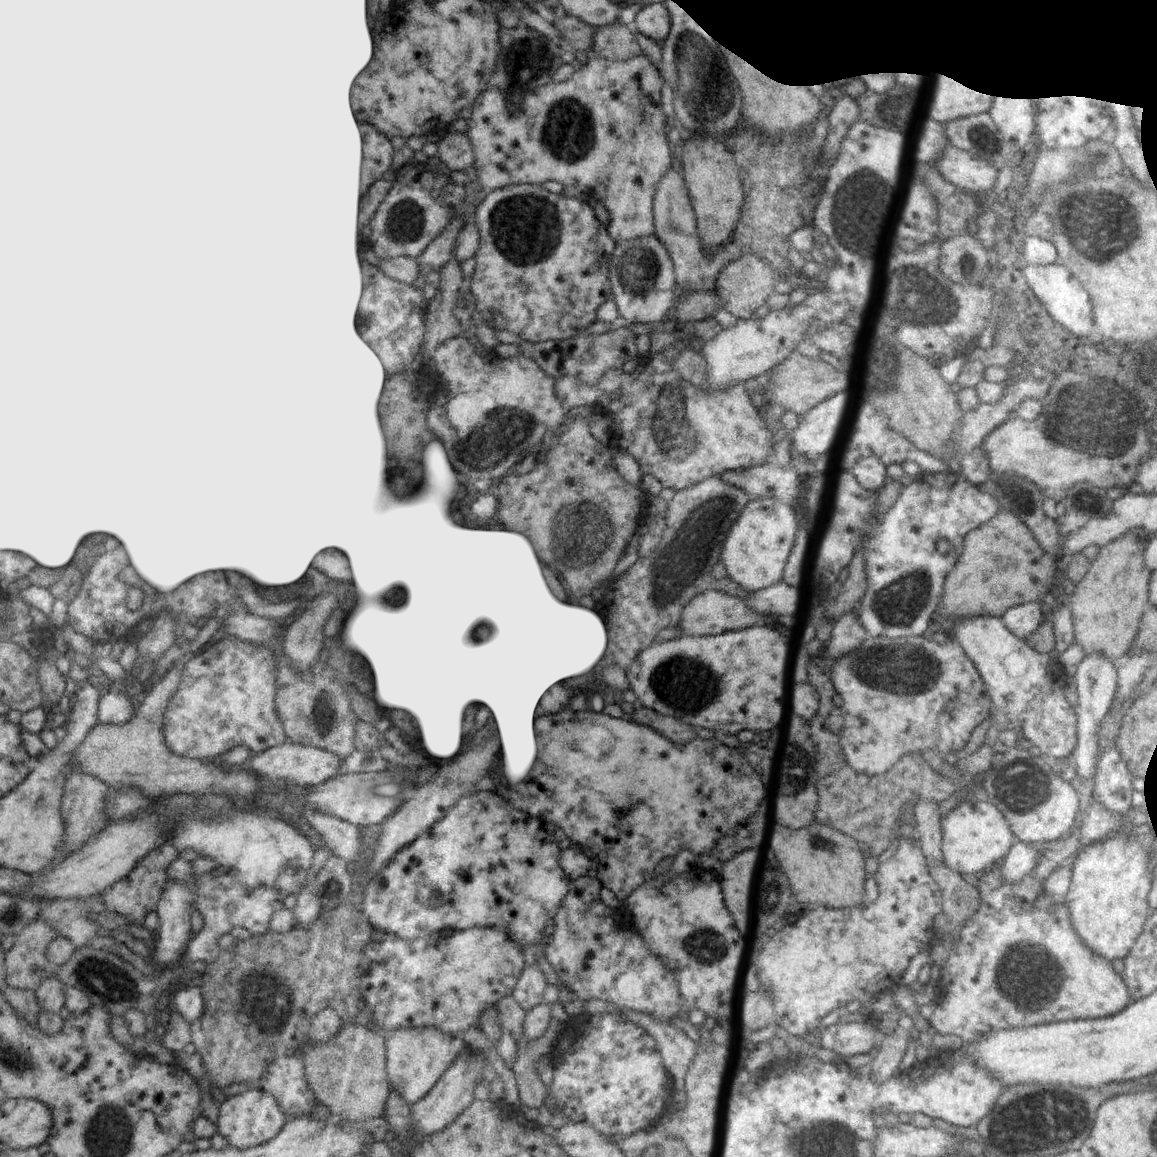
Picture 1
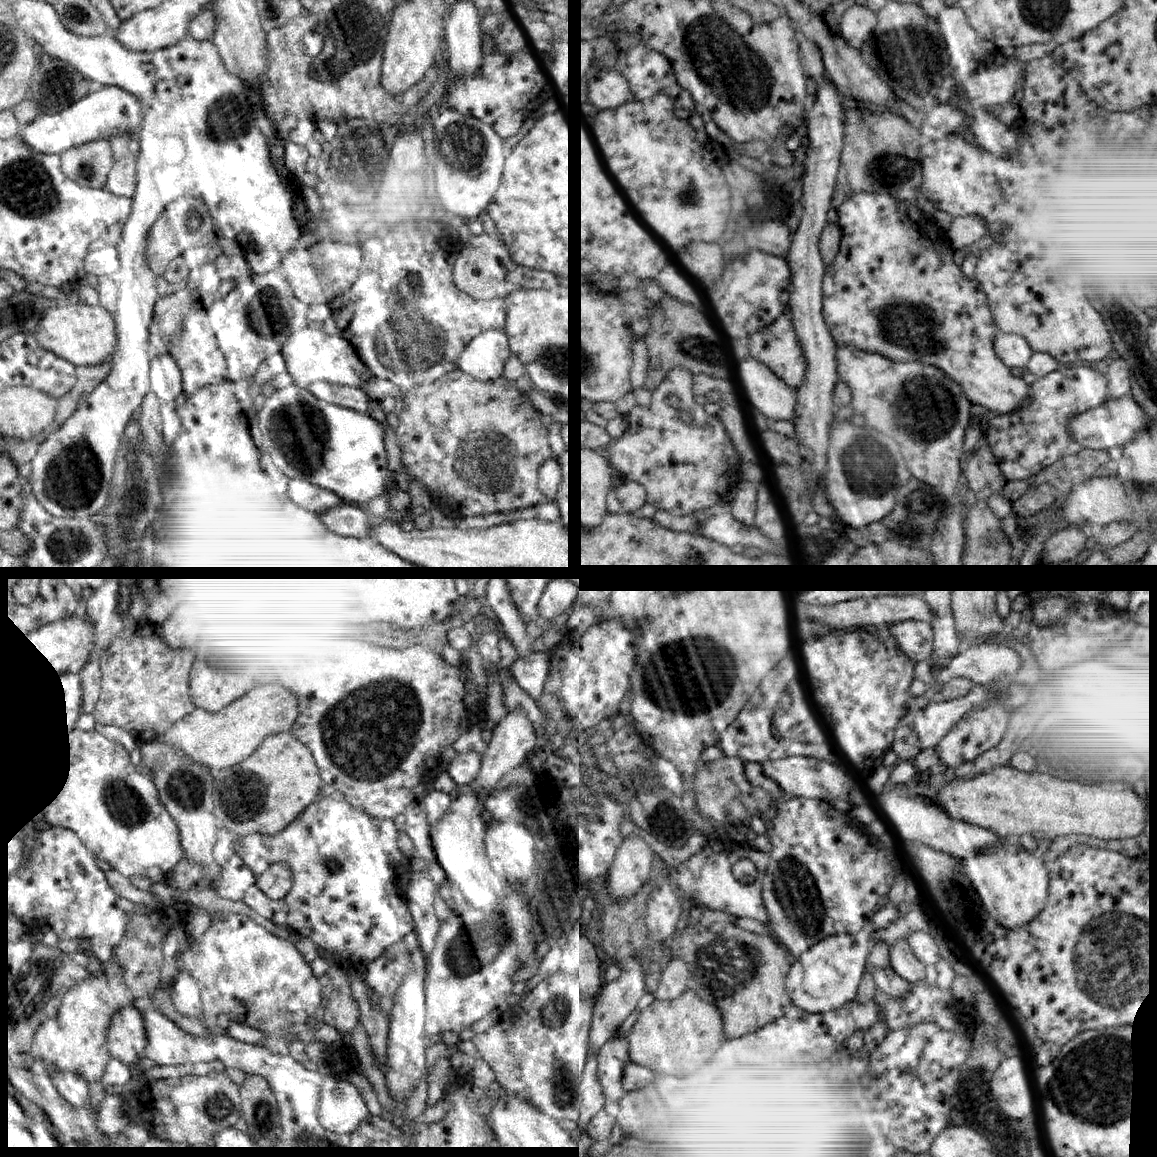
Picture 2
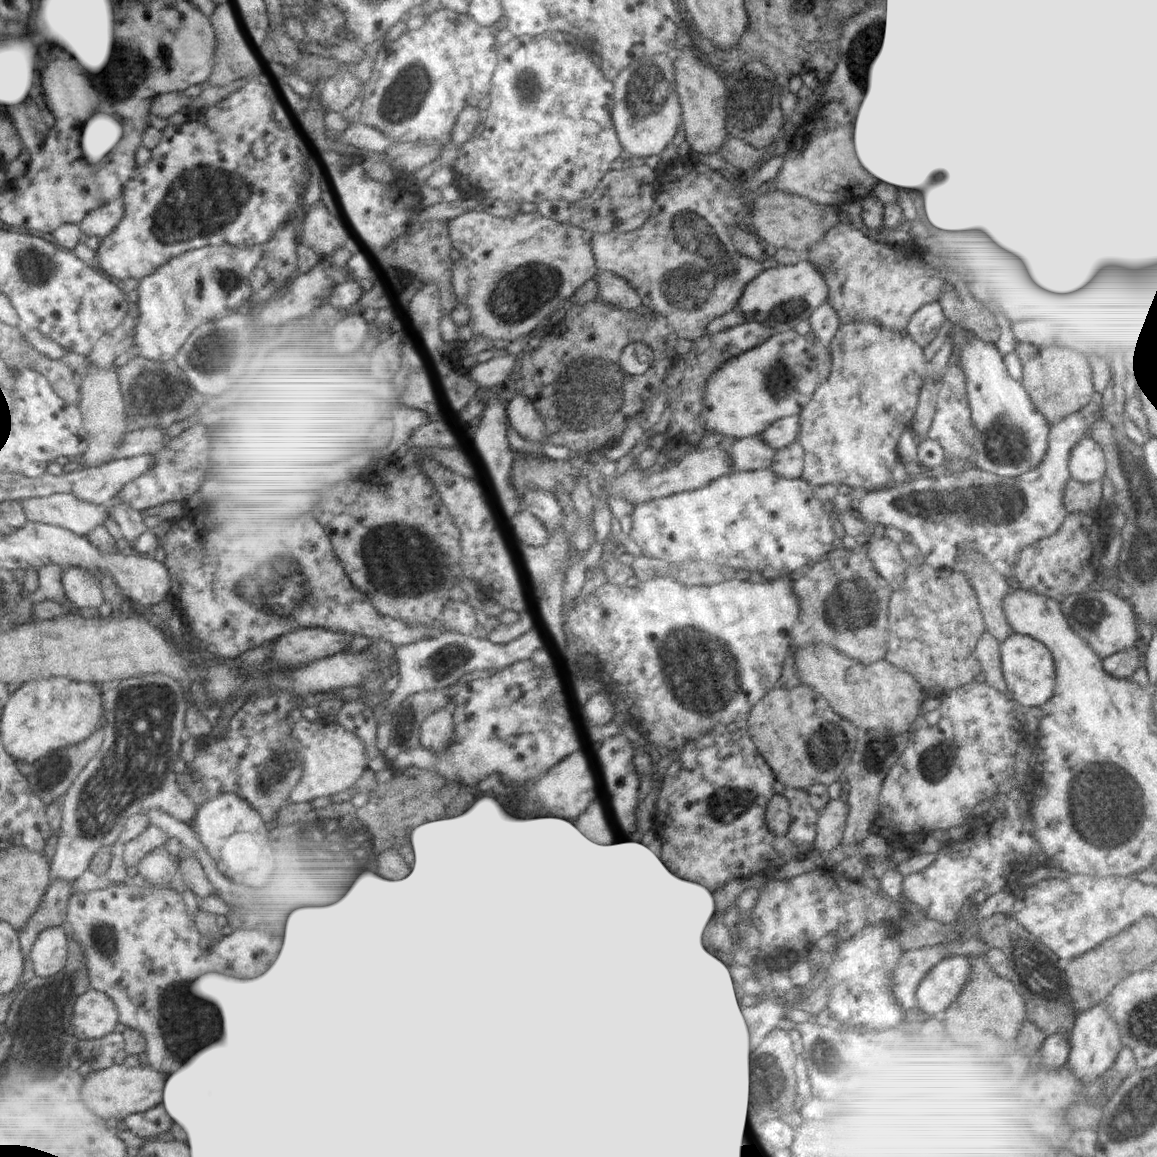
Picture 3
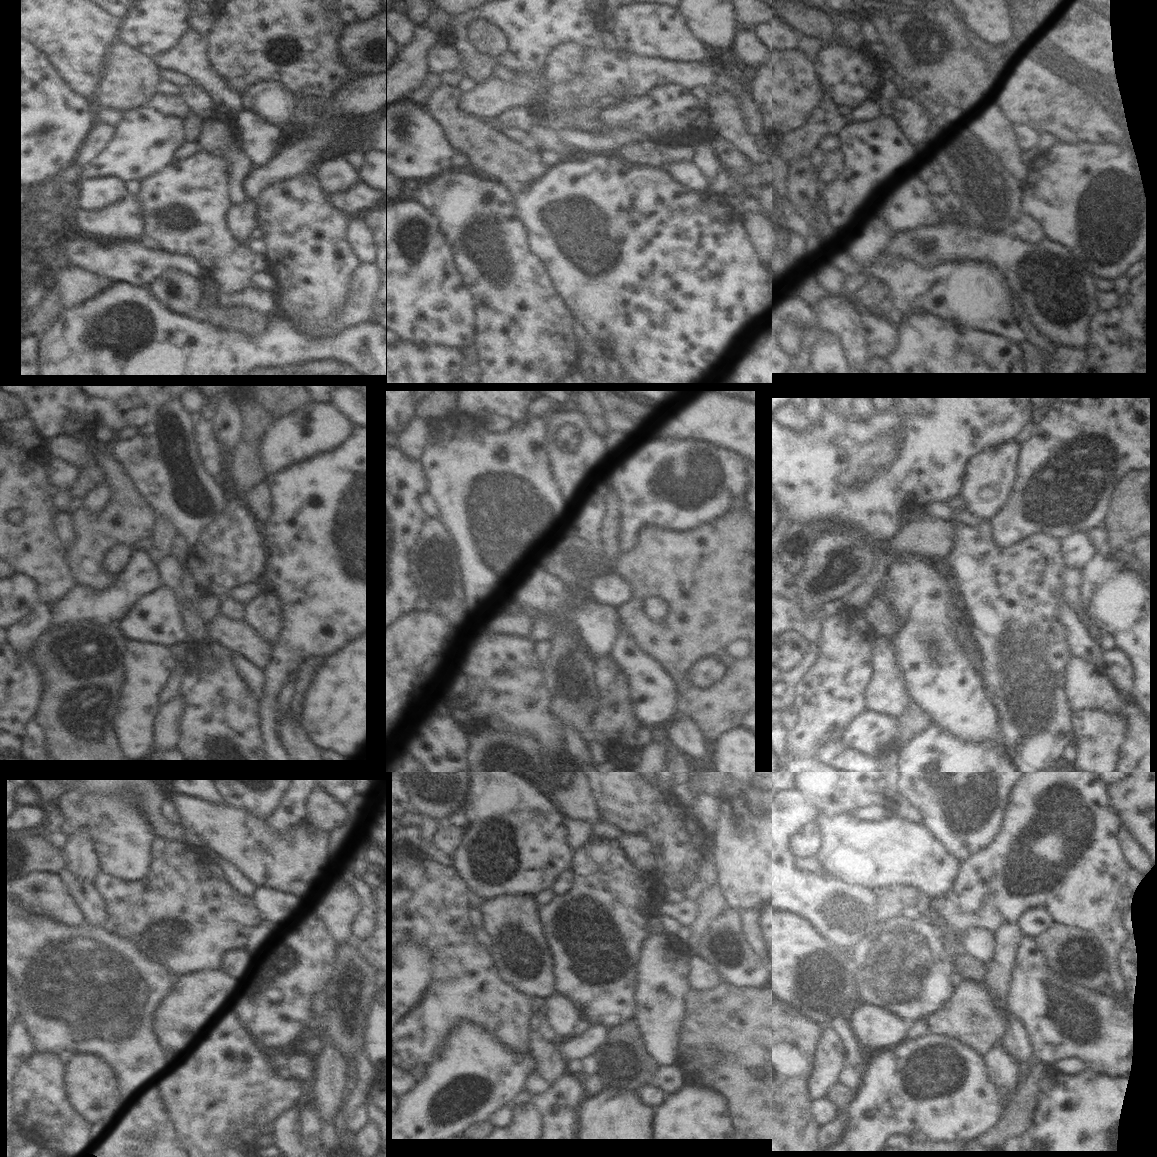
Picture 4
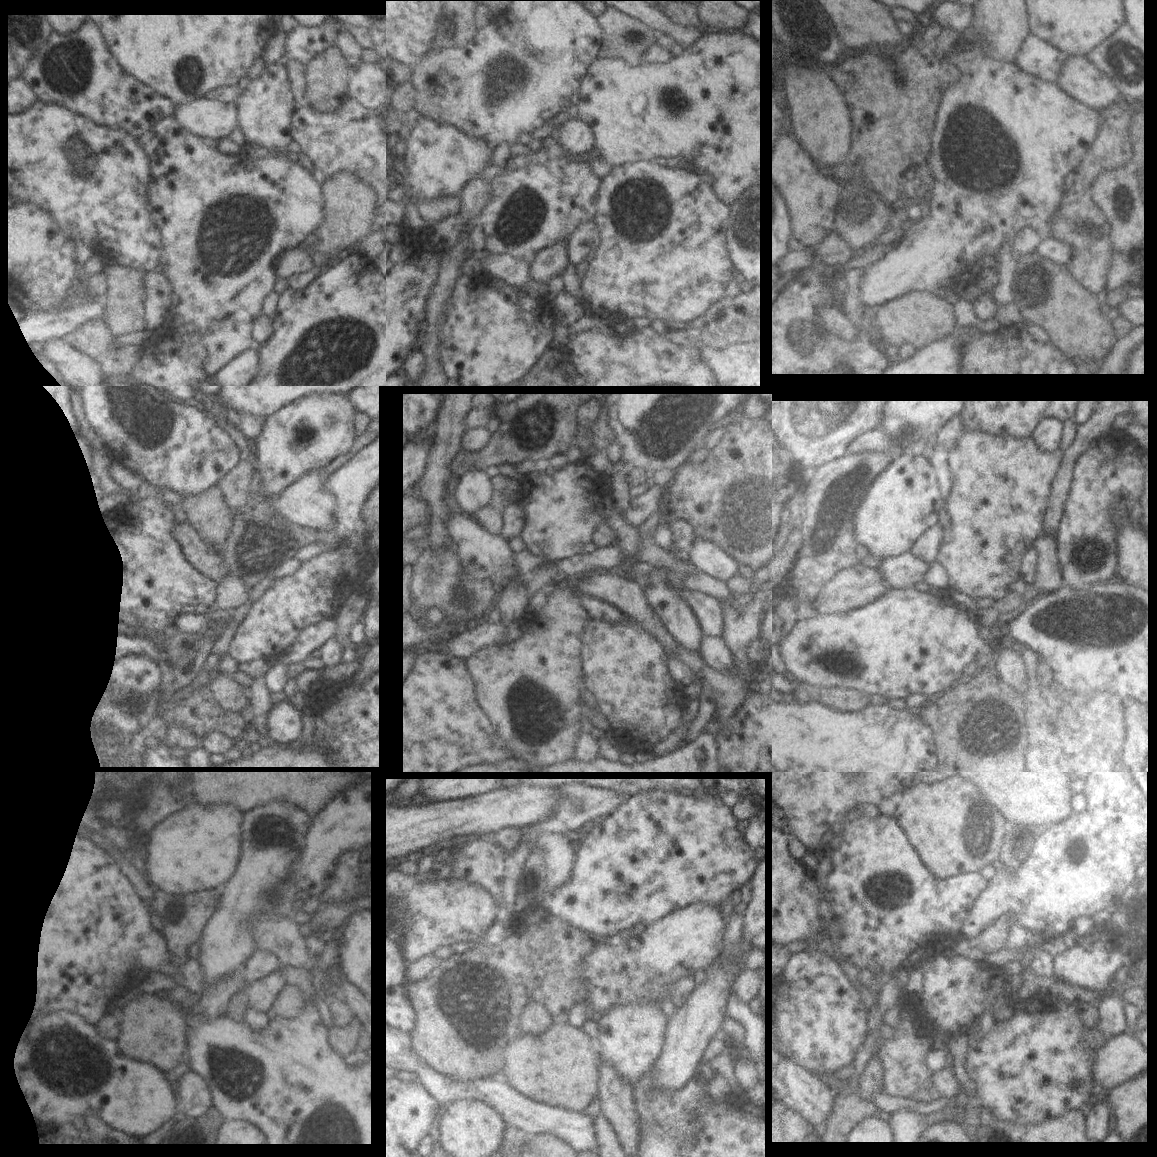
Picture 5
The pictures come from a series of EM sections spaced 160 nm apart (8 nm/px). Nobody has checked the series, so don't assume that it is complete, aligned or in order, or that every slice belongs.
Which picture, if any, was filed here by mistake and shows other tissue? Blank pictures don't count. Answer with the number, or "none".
4

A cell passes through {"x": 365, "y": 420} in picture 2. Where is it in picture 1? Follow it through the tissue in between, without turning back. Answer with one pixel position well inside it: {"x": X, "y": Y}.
{"x": 758, "y": 547}

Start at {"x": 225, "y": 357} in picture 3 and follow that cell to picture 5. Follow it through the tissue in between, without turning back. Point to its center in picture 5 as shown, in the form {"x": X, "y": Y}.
{"x": 308, "y": 503}

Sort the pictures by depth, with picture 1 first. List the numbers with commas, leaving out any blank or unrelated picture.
1, 5, 3, 2

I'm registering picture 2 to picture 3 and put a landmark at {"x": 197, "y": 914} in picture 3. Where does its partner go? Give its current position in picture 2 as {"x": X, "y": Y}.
{"x": 864, "y": 1043}

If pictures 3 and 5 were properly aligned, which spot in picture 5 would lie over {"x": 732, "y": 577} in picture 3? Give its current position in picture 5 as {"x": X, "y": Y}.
{"x": 878, "y": 699}

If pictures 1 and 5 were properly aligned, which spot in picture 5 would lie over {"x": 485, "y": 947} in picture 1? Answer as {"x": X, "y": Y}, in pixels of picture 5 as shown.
{"x": 681, "y": 932}

